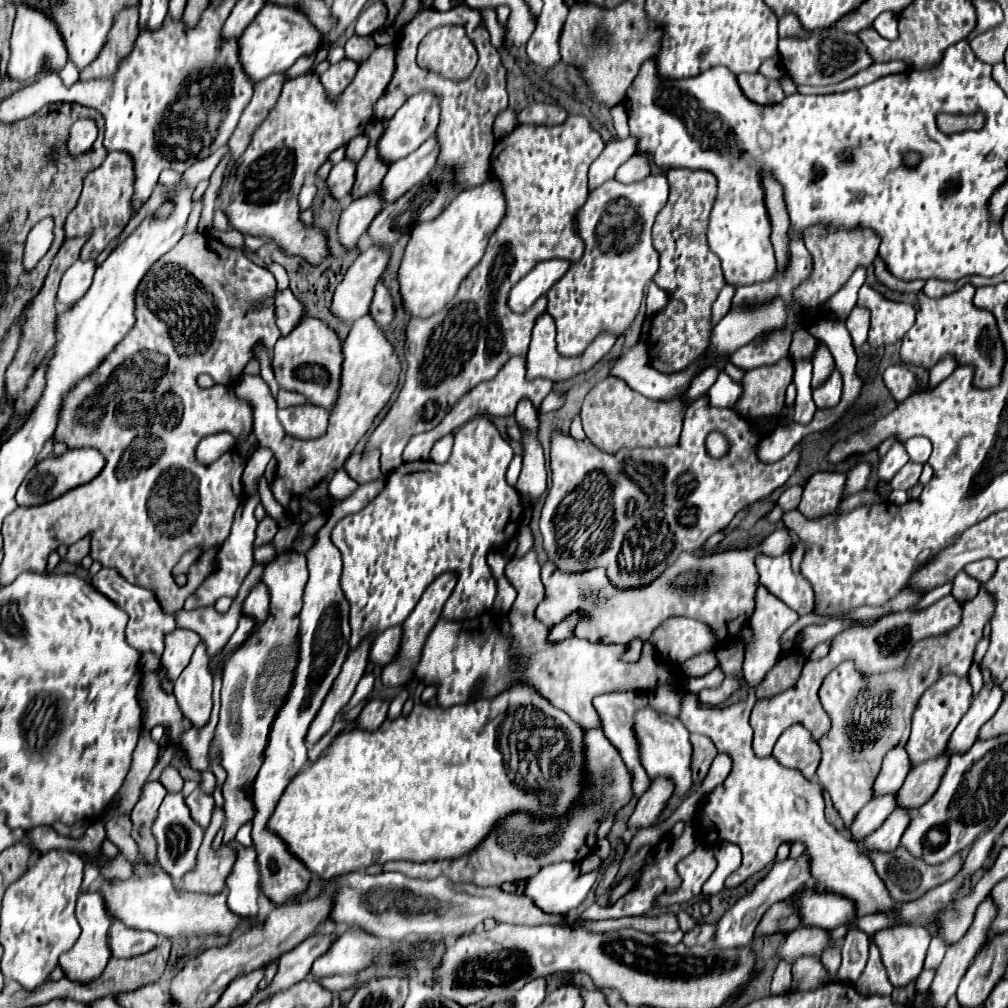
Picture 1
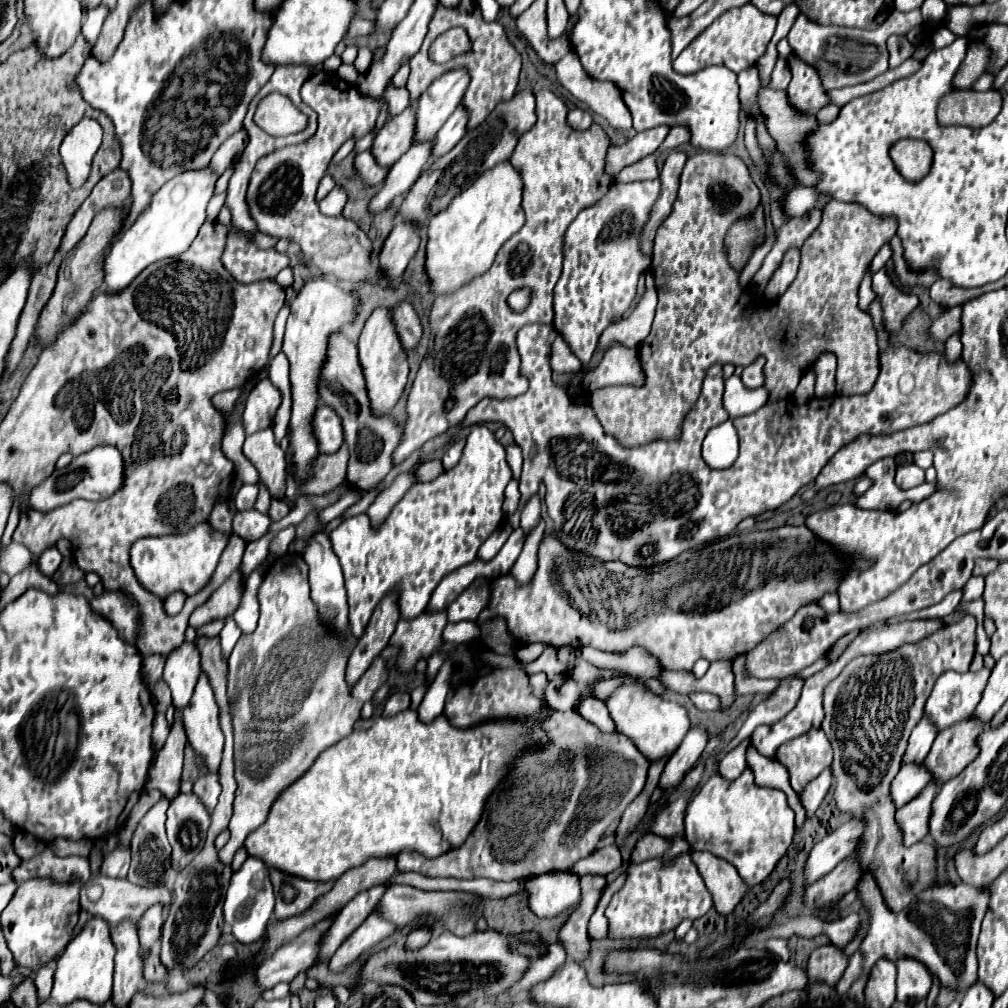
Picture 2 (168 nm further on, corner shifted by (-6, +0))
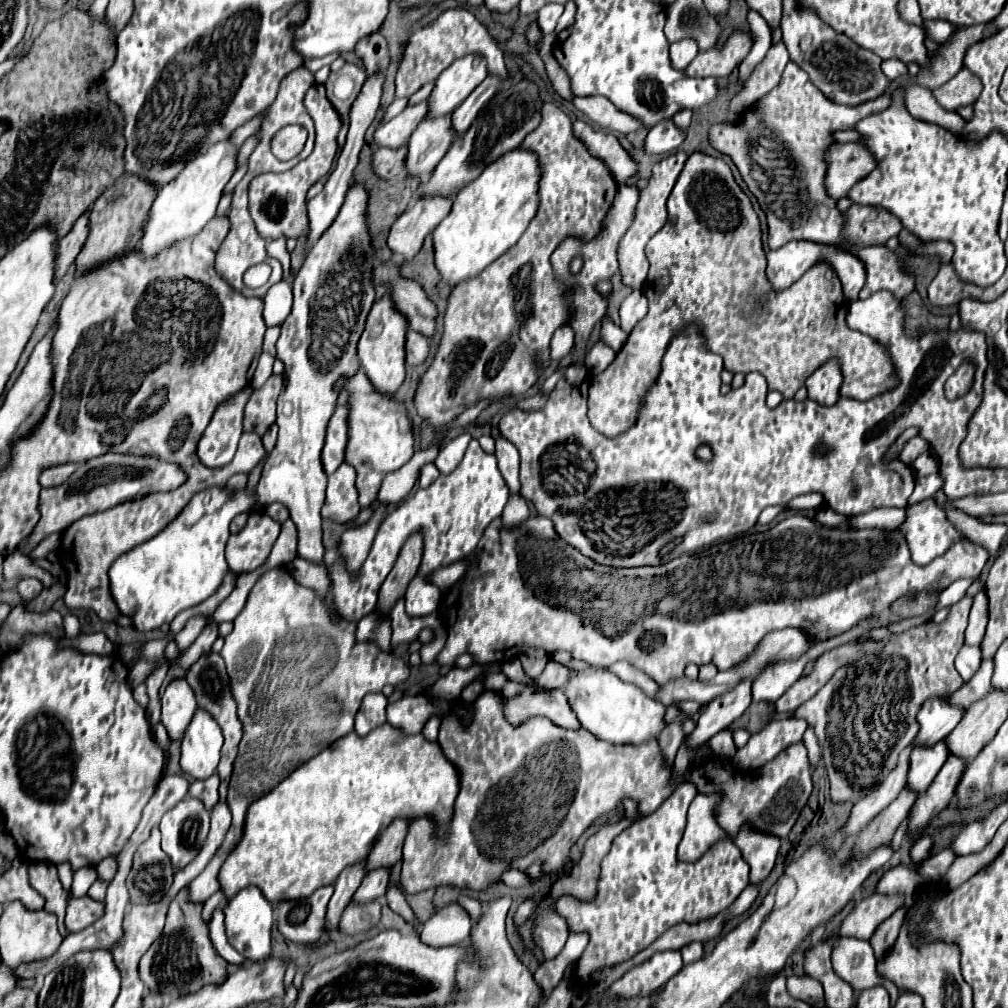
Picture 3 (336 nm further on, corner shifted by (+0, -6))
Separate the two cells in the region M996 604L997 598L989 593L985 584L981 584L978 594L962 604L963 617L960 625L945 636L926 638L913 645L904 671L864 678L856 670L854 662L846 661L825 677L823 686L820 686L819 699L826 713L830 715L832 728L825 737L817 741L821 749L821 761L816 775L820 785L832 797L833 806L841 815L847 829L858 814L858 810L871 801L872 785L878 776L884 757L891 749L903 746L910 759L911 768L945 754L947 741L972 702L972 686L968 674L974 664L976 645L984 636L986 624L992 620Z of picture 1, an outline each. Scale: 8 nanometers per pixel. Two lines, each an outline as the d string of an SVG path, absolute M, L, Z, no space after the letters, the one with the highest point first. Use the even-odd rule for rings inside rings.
M981 584L978 594L962 604L963 617L959 626L945 636L926 638L910 649L904 671L888 672L864 678L852 661L835 667L820 686L819 699L830 715L830 732L817 741L821 761L816 775L820 785L832 797L833 806L841 815L847 829L858 810L872 798L872 785L878 776L884 757L898 746L907 743L911 733L914 708L930 686L945 675L968 677L973 666L976 645L984 636L987 623L996 610L997 598Z
M954 674L945 675L926 689L914 708L911 733L907 743L903 746L910 759L911 768L945 754L947 741L954 728L960 723L962 716L967 713L972 699L972 686L970 686L968 677L958 677Z

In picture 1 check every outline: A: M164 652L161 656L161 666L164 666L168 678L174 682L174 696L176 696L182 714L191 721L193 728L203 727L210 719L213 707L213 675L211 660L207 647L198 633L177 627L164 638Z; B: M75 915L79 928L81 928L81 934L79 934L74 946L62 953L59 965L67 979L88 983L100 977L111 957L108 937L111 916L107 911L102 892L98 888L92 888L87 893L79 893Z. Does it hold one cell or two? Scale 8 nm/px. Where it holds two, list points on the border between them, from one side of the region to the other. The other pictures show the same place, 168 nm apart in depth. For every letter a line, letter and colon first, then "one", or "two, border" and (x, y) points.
A: two, border (201, 640), (195, 646), (187, 664), (175, 679), (175, 682)
B: one

